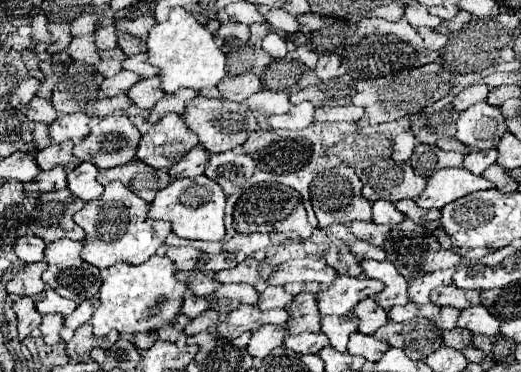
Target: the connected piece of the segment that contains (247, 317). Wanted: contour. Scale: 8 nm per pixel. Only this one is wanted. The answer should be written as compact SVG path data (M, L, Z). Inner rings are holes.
M239 305L225 319L221 319L217 323L215 331L225 339L235 339L237 335L241 335L245 331L255 333L263 325L273 325L273 323L285 325L287 319L289 319L289 315L285 309L261 311L255 305Z

